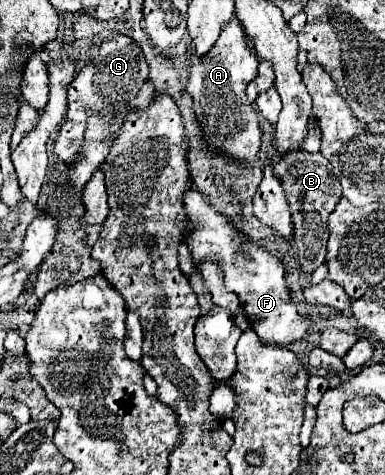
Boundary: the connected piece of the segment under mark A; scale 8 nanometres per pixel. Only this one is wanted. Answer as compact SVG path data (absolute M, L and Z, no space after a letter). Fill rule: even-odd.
M232 17L226 29L220 33L216 45L196 65L190 67L190 81L186 91L194 99L194 111L204 131L208 145L216 151L232 155L244 165L252 165L260 149L258 111L246 97L248 83L258 75L258 57L246 45L246 33L238 17Z

